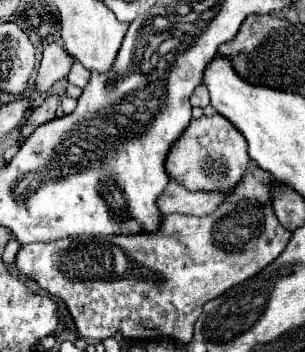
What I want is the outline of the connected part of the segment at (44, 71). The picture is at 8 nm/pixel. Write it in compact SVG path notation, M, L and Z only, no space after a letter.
M51 43L43 51L43 59L37 69L37 79L33 85L35 93L31 93L31 99L35 99L37 93L45 93L55 81L67 77L71 65L73 65L73 57L59 43Z

